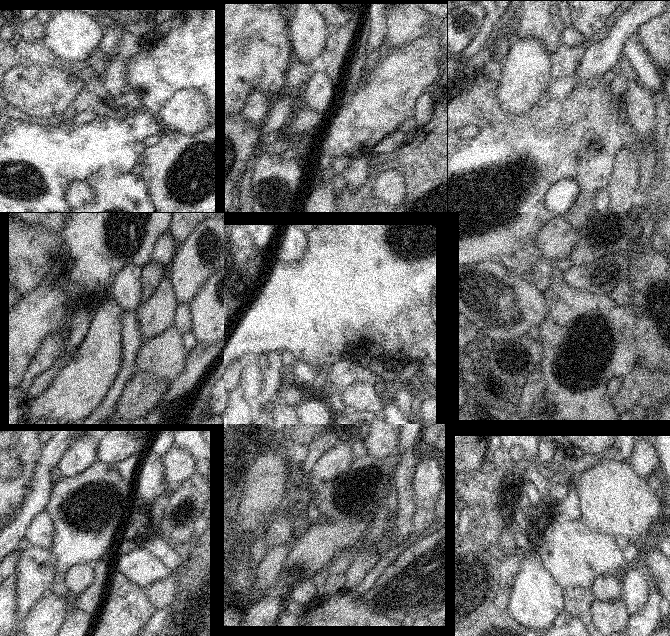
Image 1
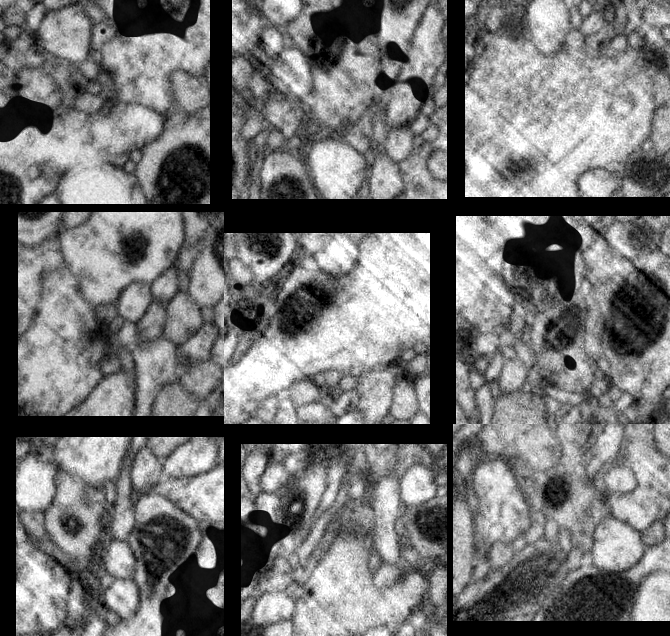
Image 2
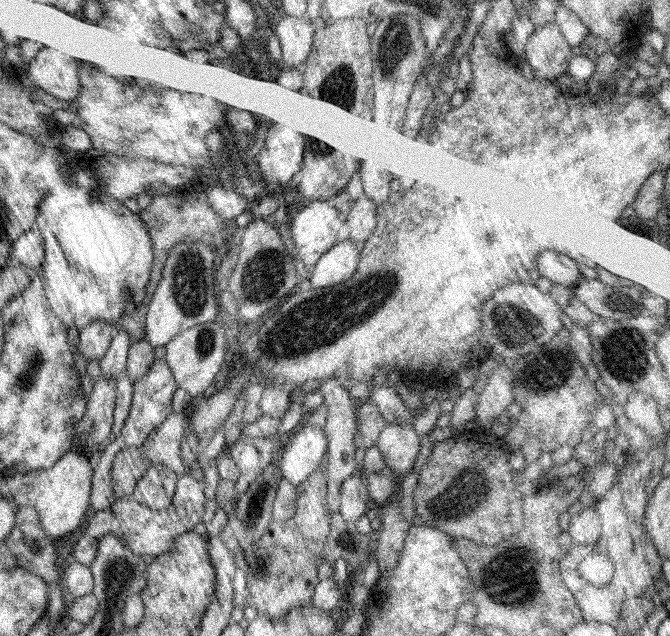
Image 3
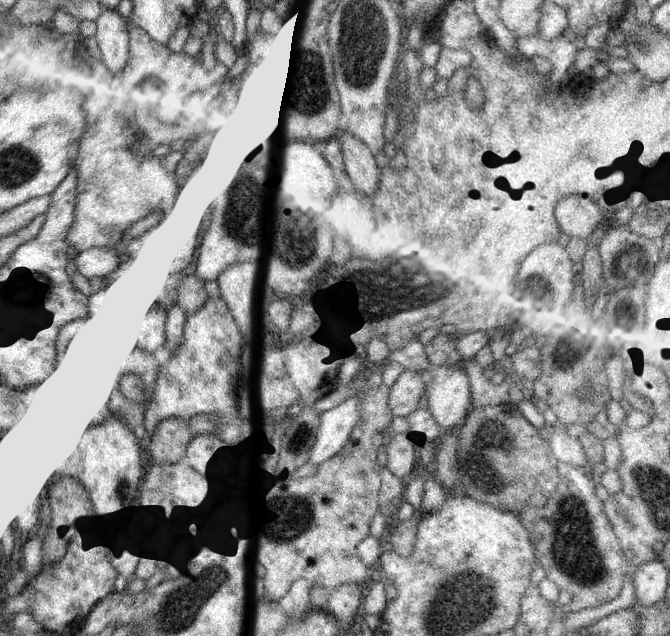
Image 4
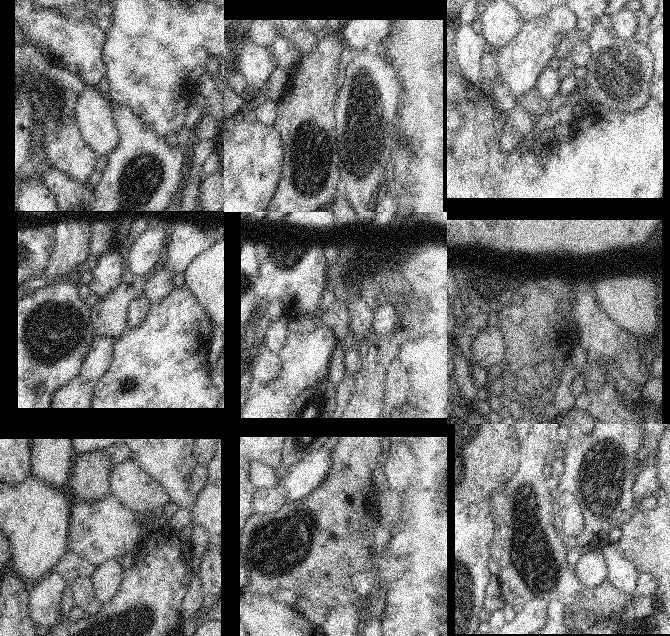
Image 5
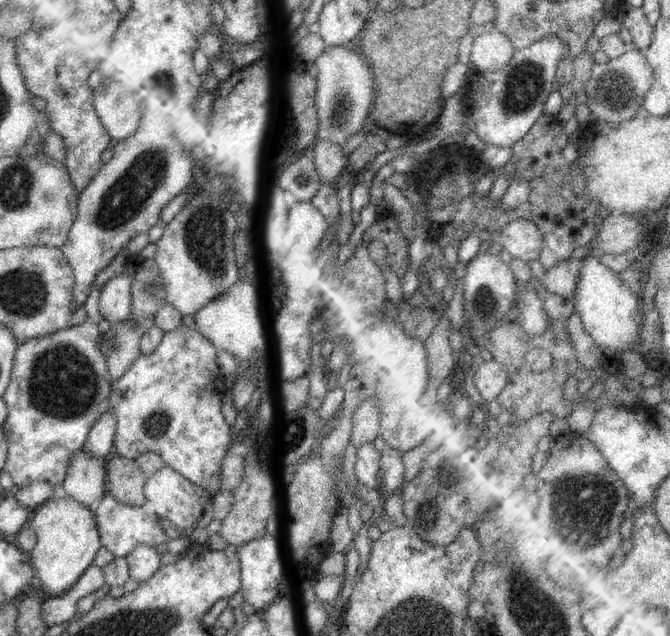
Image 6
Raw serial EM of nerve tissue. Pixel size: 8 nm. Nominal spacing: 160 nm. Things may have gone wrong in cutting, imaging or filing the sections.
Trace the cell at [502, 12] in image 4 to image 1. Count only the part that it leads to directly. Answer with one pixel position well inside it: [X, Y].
[524, 81]

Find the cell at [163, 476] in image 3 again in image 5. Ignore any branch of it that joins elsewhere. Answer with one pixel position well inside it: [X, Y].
[128, 483]

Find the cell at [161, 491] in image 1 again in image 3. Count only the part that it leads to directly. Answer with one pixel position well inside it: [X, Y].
[143, 532]

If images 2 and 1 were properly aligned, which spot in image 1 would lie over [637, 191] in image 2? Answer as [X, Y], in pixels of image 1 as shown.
[586, 248]

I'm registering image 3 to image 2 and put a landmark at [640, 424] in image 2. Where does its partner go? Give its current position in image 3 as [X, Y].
[627, 511]

